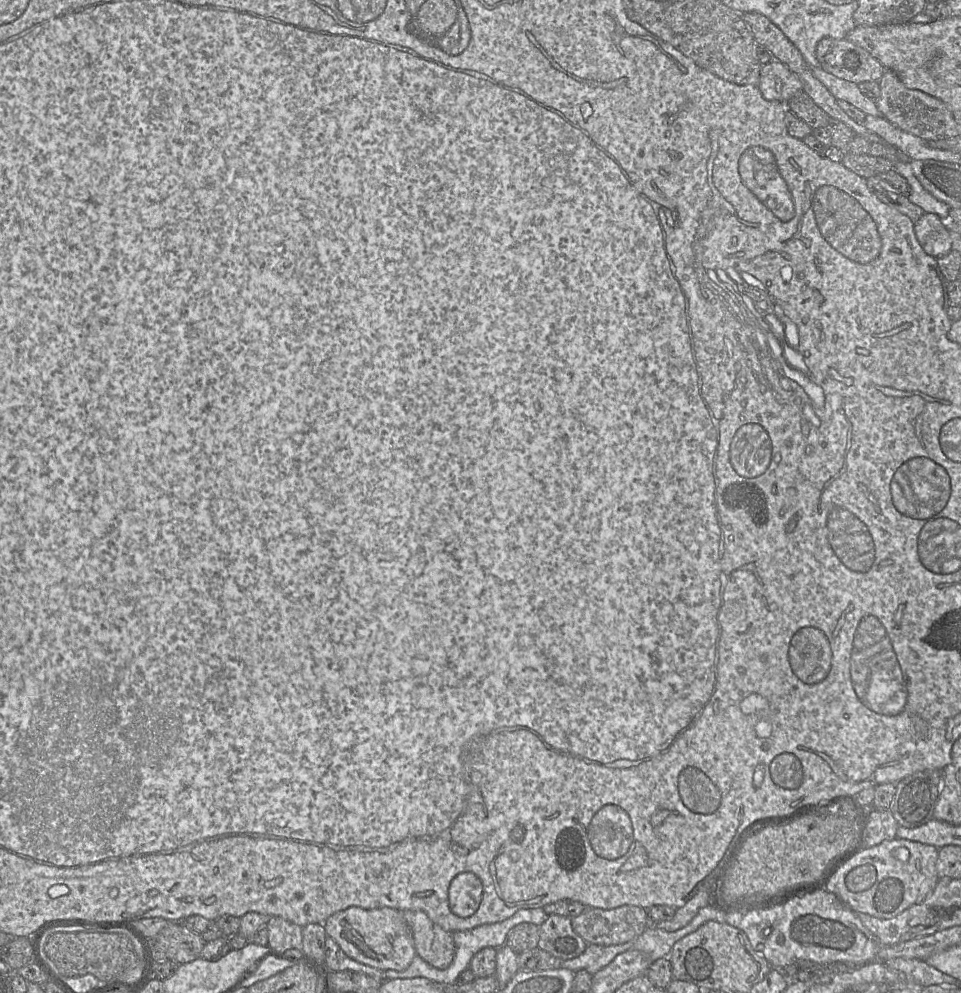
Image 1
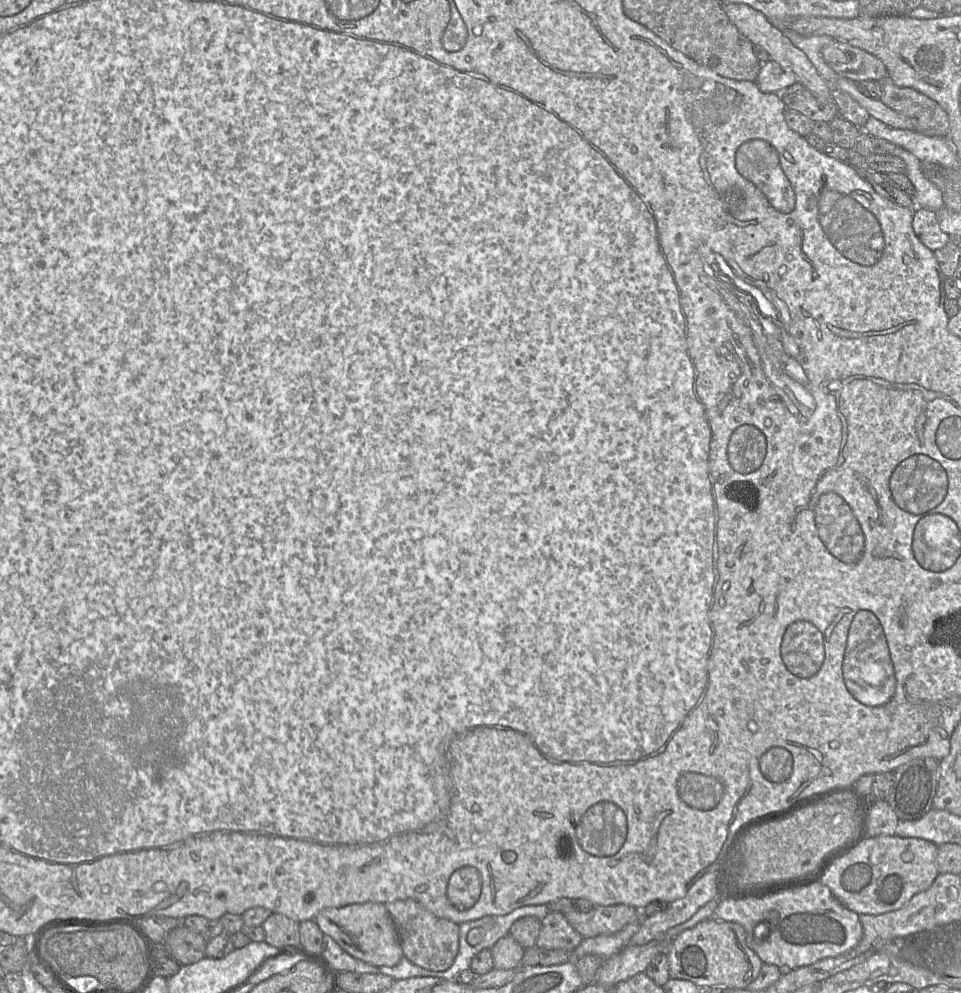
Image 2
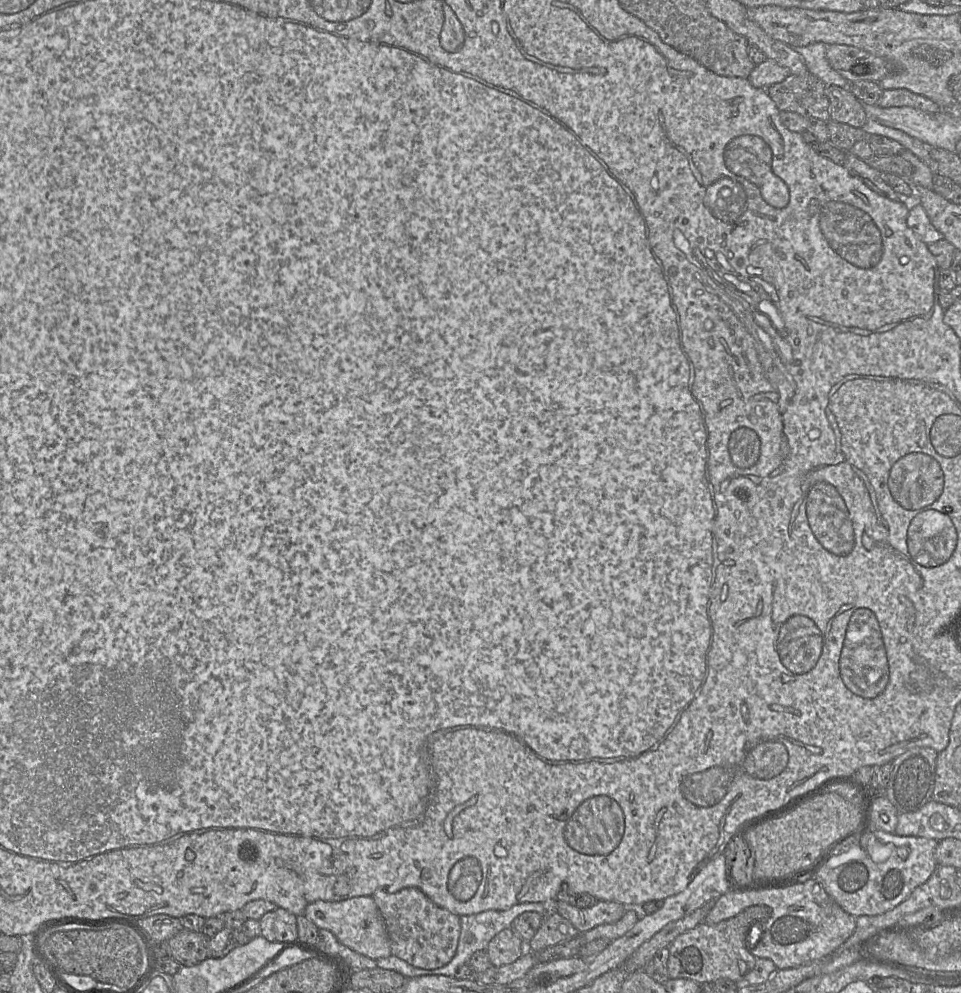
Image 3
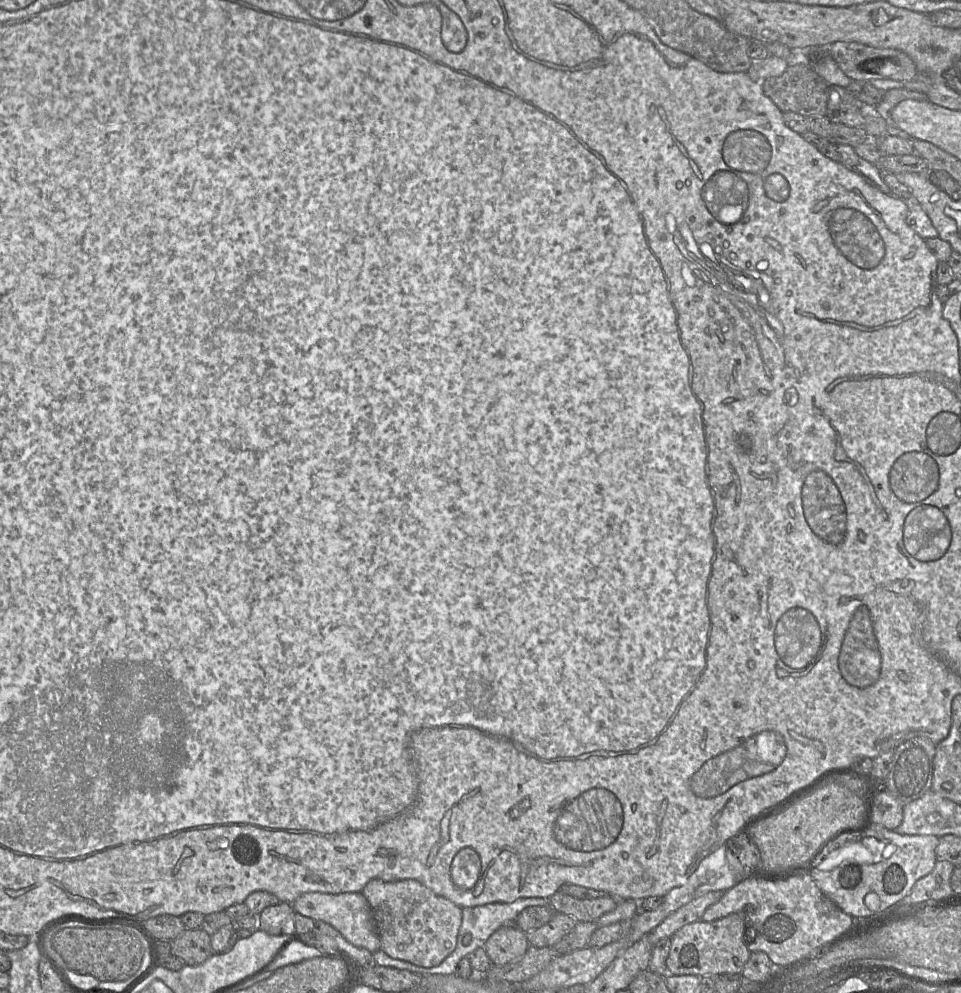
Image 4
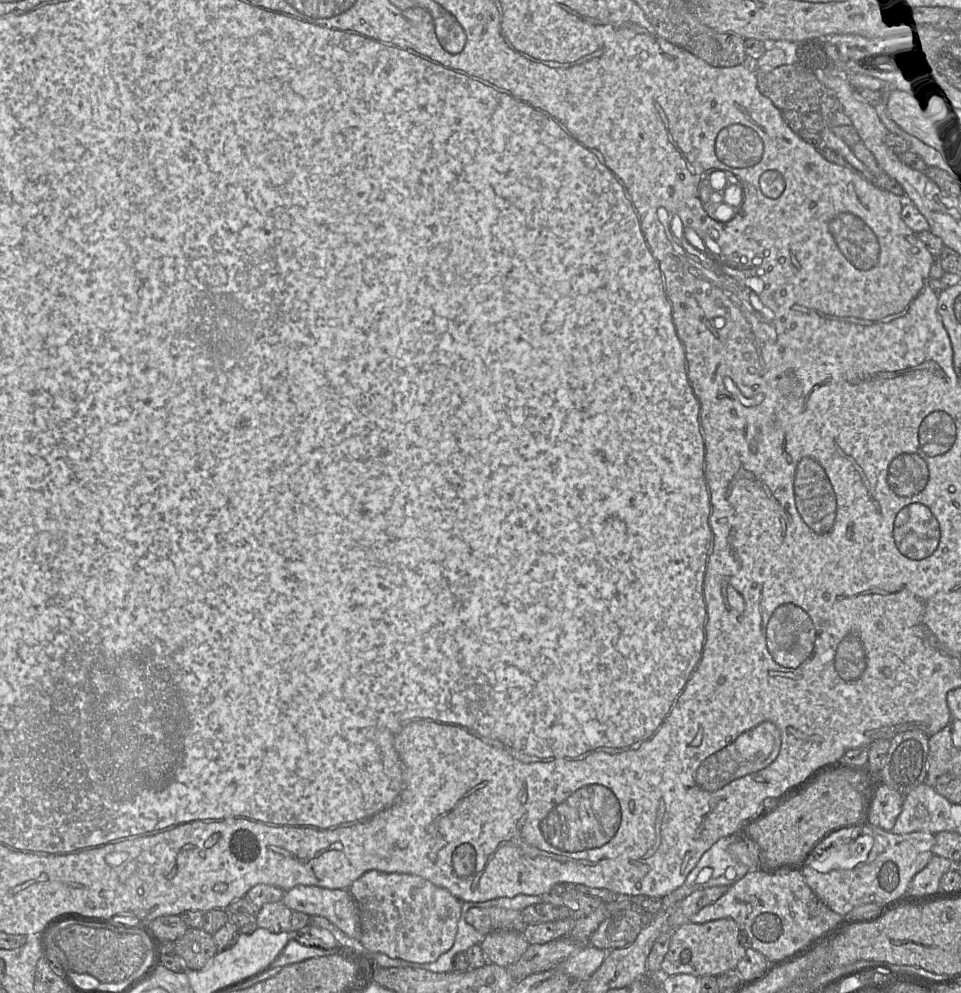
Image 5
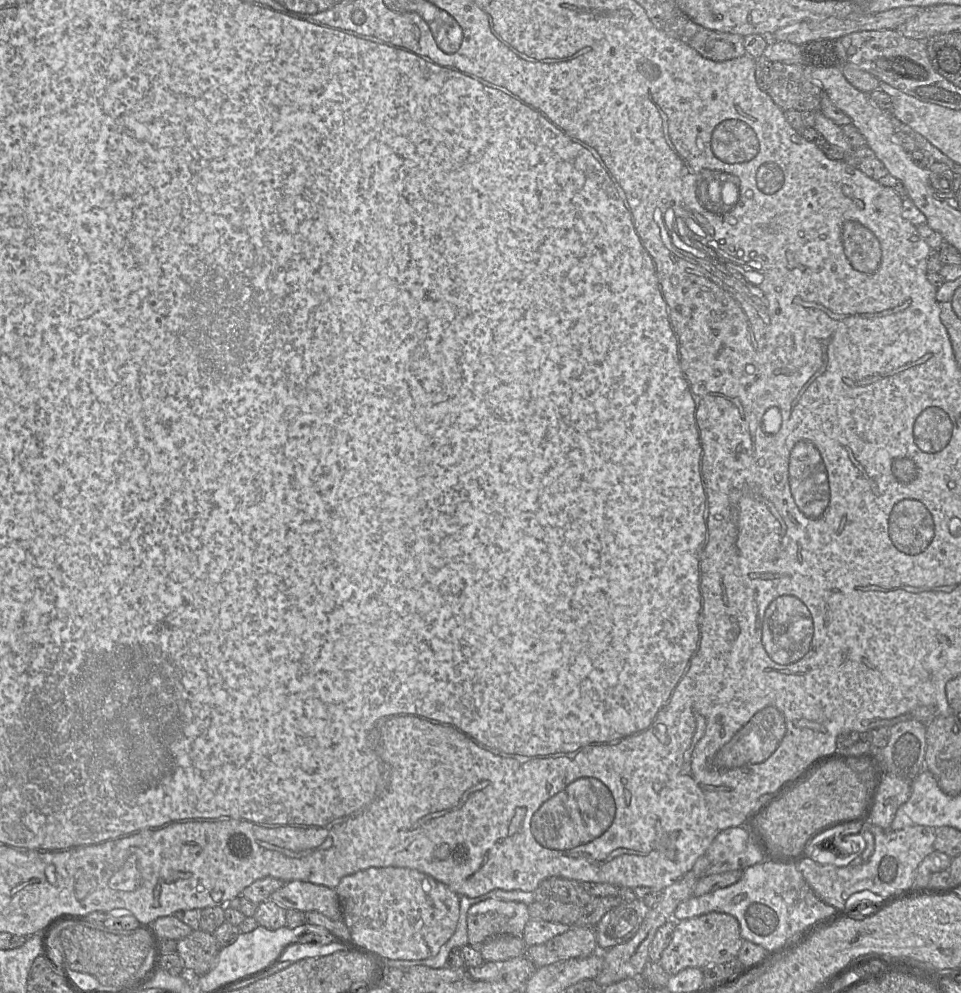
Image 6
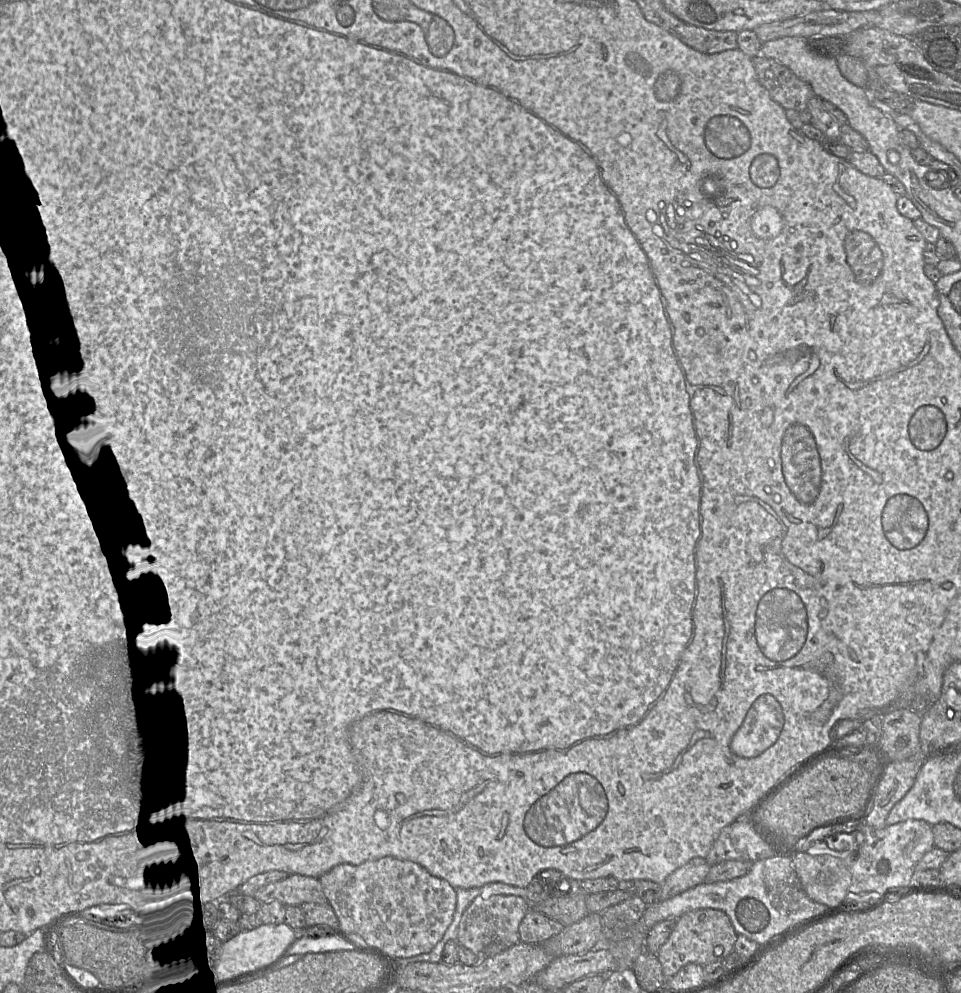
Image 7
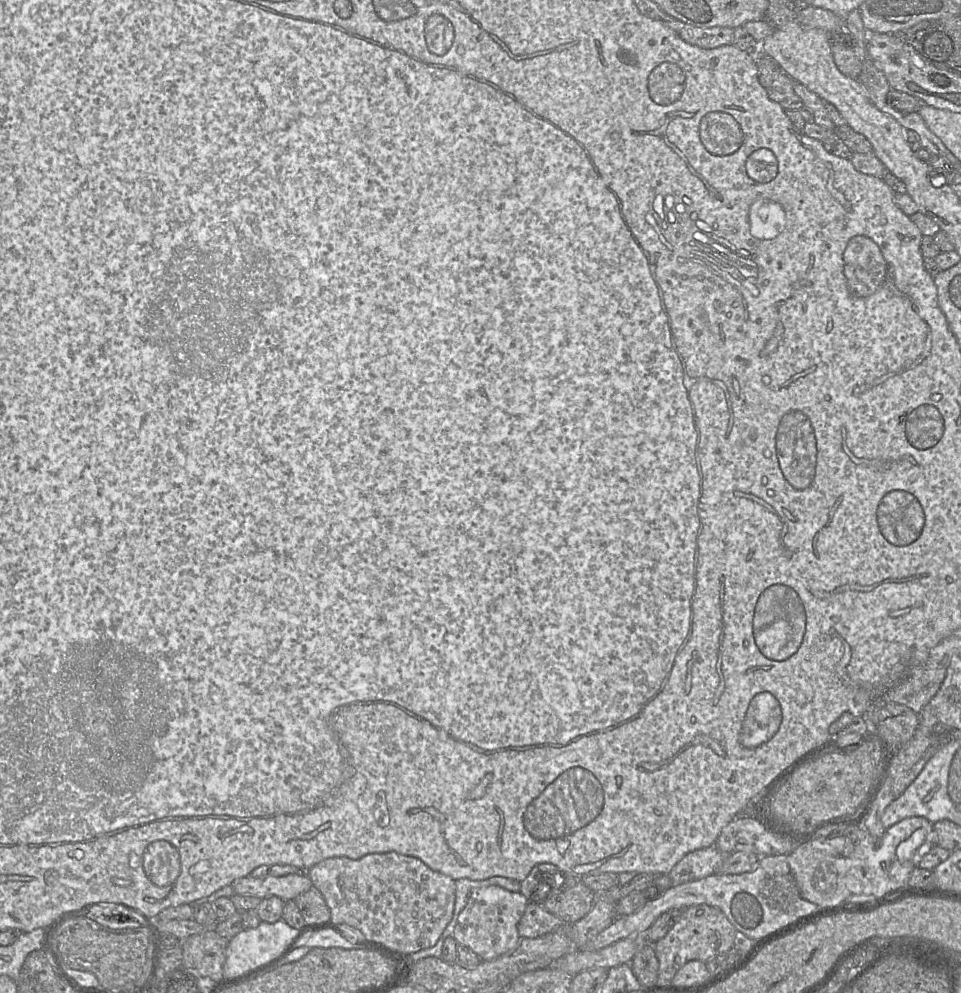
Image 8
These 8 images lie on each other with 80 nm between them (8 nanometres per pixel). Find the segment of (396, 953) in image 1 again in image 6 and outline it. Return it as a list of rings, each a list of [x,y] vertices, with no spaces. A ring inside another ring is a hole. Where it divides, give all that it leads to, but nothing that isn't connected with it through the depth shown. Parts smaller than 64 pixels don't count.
[[[301,880],[289,881],[273,892],[268,900],[286,910],[317,911],[333,920],[342,920],[342,910],[336,891],[324,885]]]

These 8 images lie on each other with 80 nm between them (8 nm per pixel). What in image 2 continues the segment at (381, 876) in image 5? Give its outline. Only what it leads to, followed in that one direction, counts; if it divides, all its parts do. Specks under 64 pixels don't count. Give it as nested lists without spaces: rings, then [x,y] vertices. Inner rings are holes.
[[[415,900],[384,903],[397,928],[403,955],[413,964],[432,971],[448,969],[459,949],[459,925],[437,917]]]

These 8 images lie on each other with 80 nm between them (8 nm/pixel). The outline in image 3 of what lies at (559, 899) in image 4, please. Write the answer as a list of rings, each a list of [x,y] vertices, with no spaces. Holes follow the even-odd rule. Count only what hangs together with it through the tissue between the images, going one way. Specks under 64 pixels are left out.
[[[554,900],[552,909],[584,933],[598,925],[615,923],[622,918],[627,906],[617,901],[597,901],[591,907],[579,908],[562,900]]]

